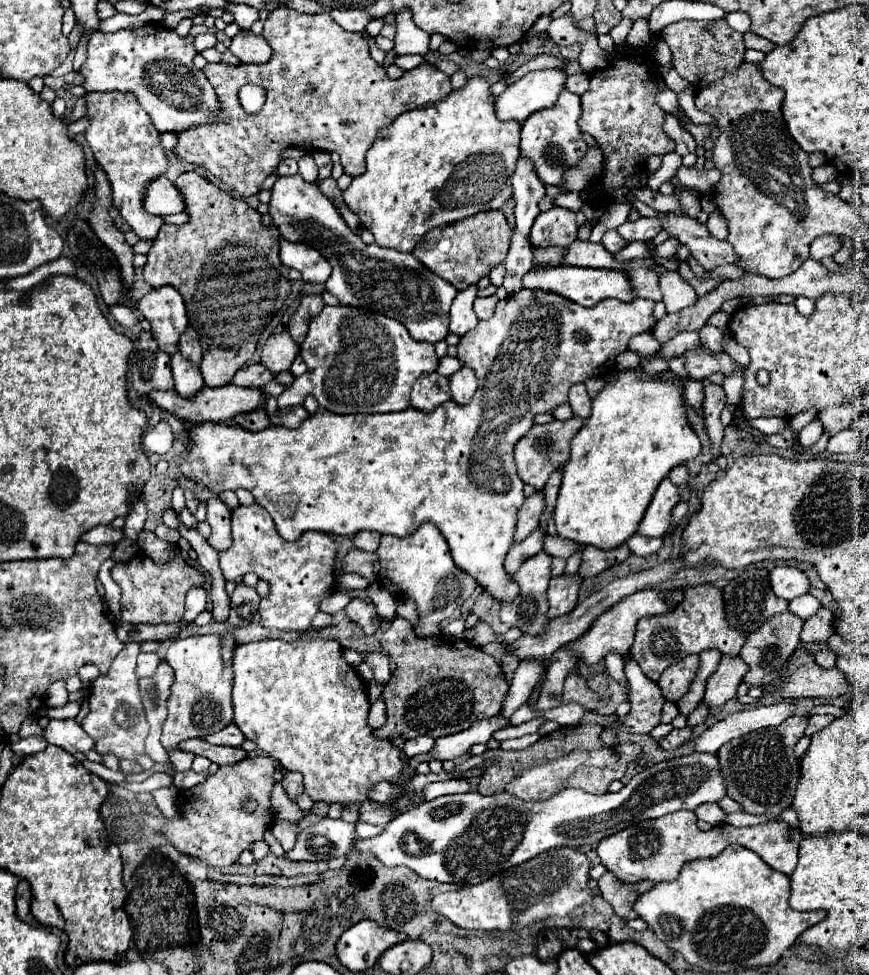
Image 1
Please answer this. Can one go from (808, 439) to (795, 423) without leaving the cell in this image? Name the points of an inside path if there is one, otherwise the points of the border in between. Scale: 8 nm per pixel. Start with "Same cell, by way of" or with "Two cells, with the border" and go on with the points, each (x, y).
Two cells, with the border (797, 436), (803, 430), (803, 427), (806, 427), (809, 423), (811, 423), (811, 421), (814, 421), (817, 418)

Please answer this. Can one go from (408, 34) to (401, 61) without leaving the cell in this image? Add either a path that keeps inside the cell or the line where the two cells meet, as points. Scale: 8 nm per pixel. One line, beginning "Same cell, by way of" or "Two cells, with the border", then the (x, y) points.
Two cells, with the border (398, 56), (415, 54), (428, 57)

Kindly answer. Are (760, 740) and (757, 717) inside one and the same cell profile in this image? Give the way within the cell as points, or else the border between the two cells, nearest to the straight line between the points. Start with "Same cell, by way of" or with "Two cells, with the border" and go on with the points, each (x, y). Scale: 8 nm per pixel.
Two cells, with the border (717, 754), (717, 751), (729, 741), (759, 729), (777, 727), (777, 725), (781, 725), (783, 721), (786, 721), (794, 714)

